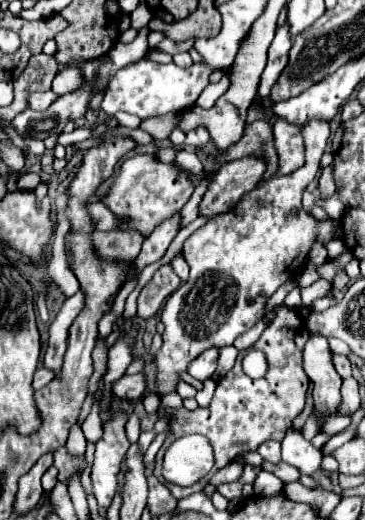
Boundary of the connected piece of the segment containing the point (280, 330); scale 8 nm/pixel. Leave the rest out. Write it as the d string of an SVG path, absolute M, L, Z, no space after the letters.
M277 306L275 310L277 310L275 318L263 330L261 338L253 344L253 348L265 352L265 356L269 360L269 372L267 372L265 378L261 378L261 380L249 378L241 370L243 354L239 354L237 360L235 360L233 370L229 370L217 382L215 396L213 396L213 400L211 400L211 404L207 408L197 408L193 412L189 412L185 408L179 408L179 410L161 410L159 412L159 416L163 416L167 412L173 414L175 422L171 424L169 436L167 436L165 444L162 445L159 454L157 454L155 476L171 490L171 494L177 500L187 498L193 492L203 490L205 484L209 484L209 476L205 476L201 482L197 482L197 484L193 484L189 488L181 488L181 486L171 484L164 479L163 474L161 474L161 466L163 466L165 450L177 438L181 438L185 434L203 434L209 440L209 444L213 446L213 452L215 452L215 466L213 466L211 472L217 472L225 464L229 464L237 454L247 452L247 450L257 450L265 440L279 440L281 442L281 438L285 436L287 428L293 424L293 418L303 410L309 378L307 378L305 370L301 368L301 350L293 342L295 332L299 328L303 328L303 318L299 316L299 312L295 308Z

